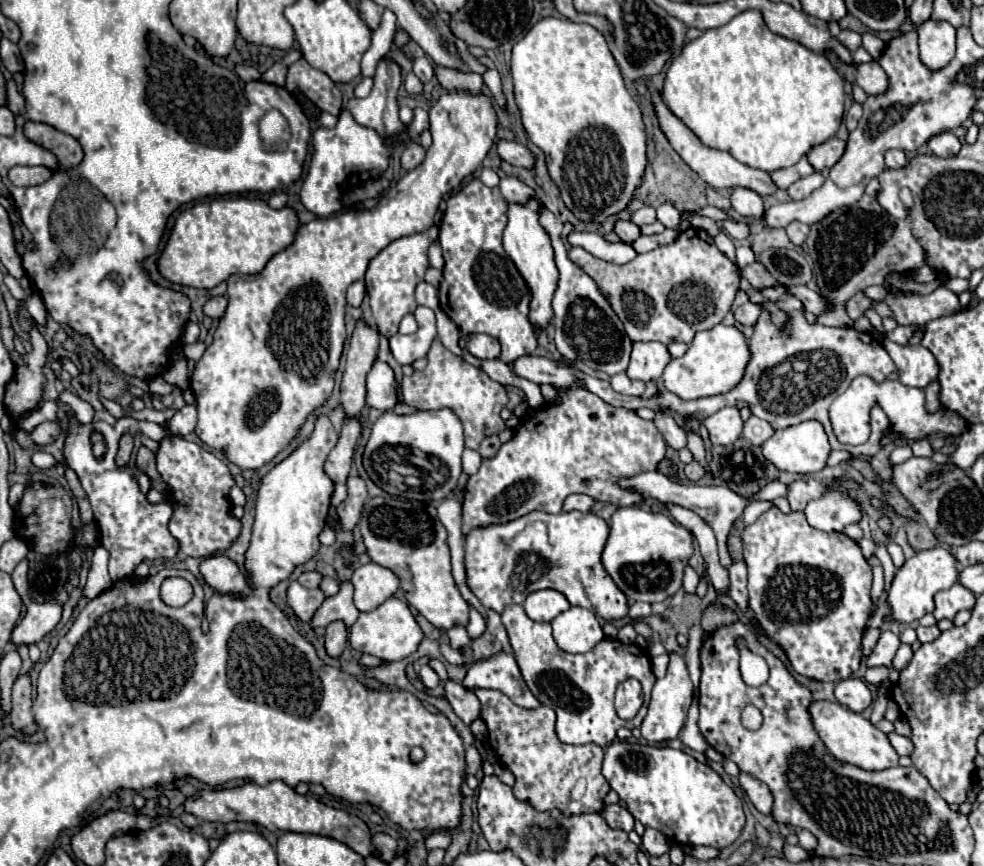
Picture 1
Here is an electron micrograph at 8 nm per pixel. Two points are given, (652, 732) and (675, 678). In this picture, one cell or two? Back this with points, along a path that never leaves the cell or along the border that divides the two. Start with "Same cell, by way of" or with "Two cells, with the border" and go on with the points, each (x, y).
Same cell, by way of (648, 725)

